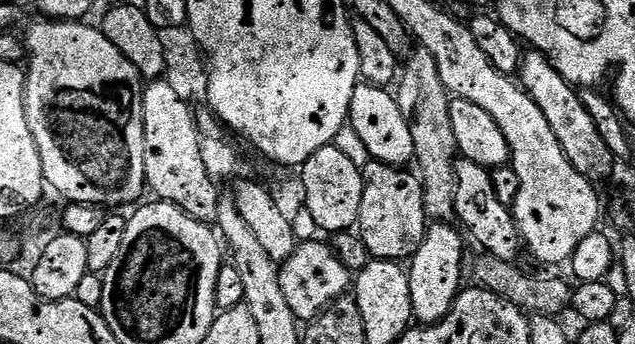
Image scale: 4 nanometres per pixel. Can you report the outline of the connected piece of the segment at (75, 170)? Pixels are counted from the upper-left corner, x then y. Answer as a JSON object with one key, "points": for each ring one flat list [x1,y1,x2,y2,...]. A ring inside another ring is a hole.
{"points":[[40,21,23,38,27,51,25,107,48,189,52,193,54,190,62,194,66,203,78,206,125,208,121,206,132,207,140,203,141,193,144,195,147,190,143,168,143,100,146,83,141,73,96,25,85,26,89,24,84,21]]}

